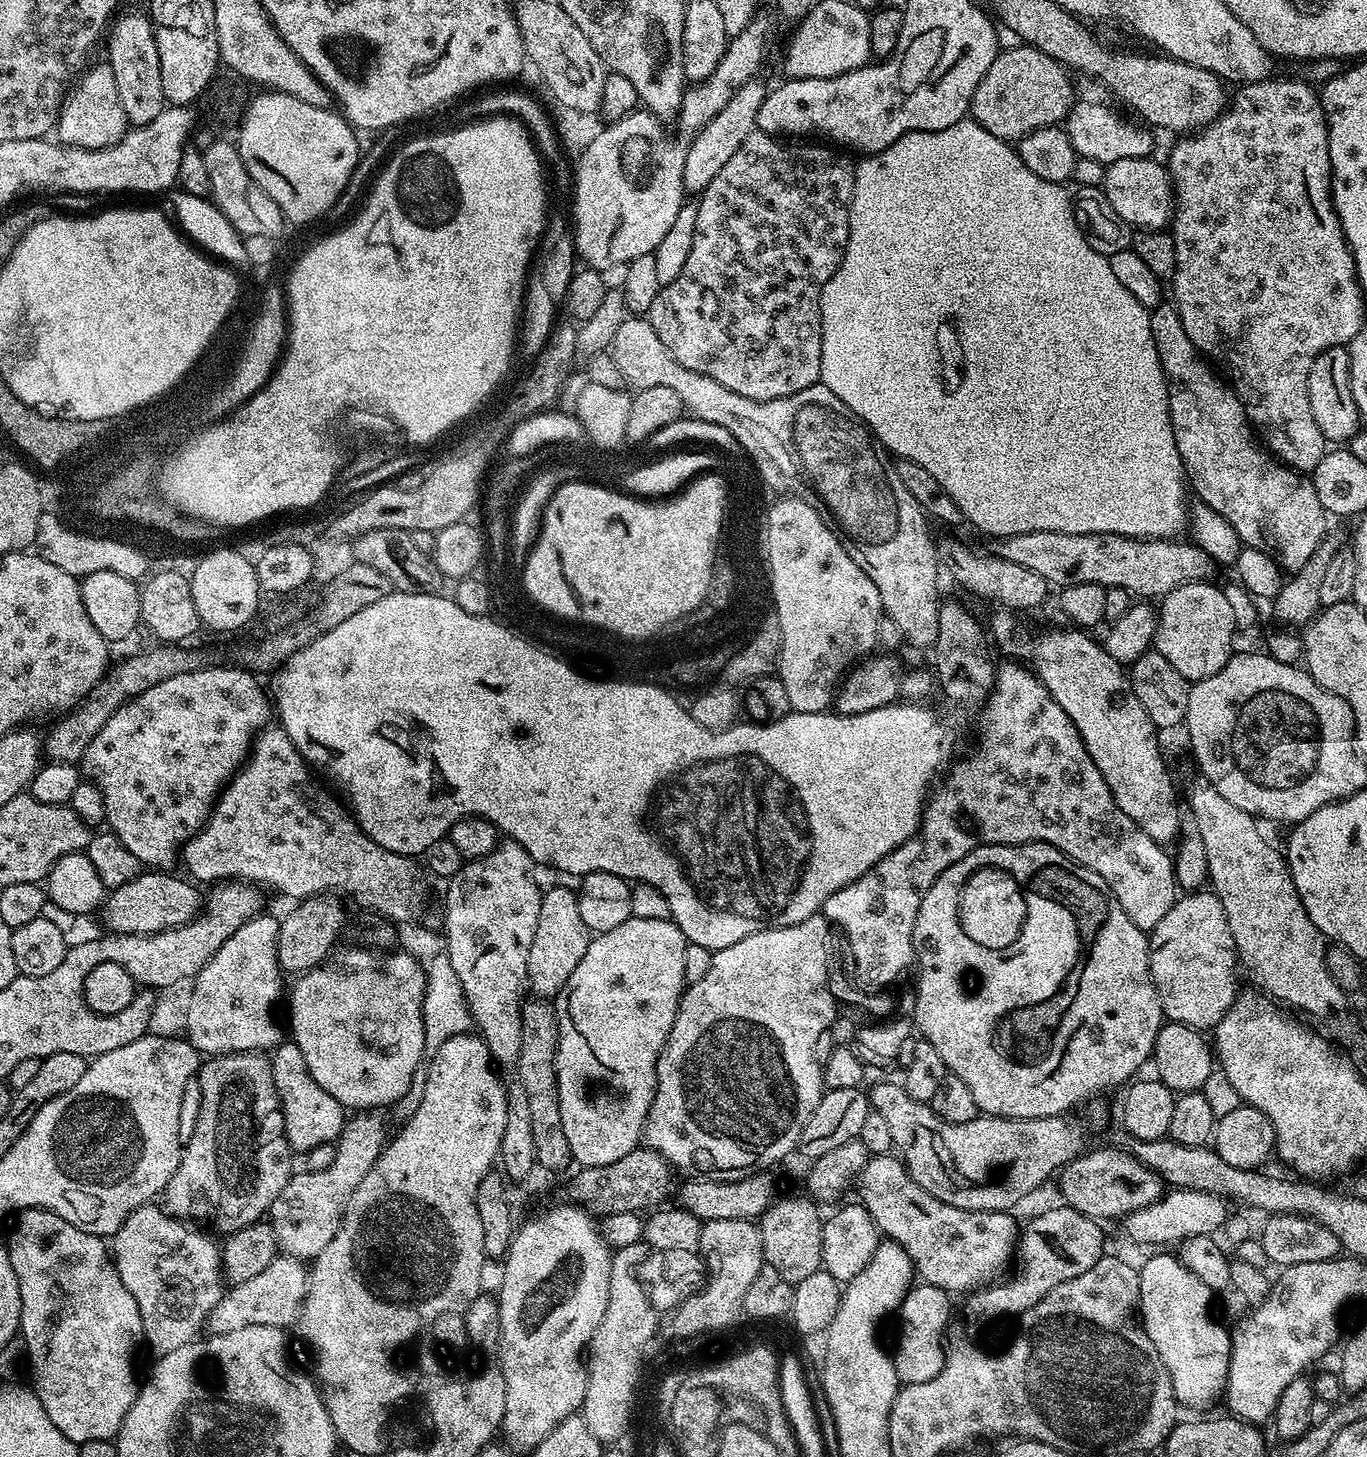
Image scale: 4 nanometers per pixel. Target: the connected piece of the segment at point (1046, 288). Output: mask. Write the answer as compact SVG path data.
M965 118L965 119L963 119L963 120L959 120L959 121L958 121L958 123L957 123L957 124L955 124L955 125L954 125L954 126L946 126L946 130L934 130L934 131L933 131L933 132L907 132L907 133L906 133L906 134L905 134L905 135L904 135L904 136L900 136L900 137L899 137L899 138L898 138L898 142L894 142L894 143L893 143L893 144L891 144L891 145L890 145L890 146L886 146L886 150L882 150L882 151L881 151L881 152L873 152L873 153L871 153L871 154L868 154L868 155L865 155L865 156L864 156L864 157L863 157L863 159L861 159L861 160L864 160L864 161L862 161L862 162L861 162L861 164L859 164L859 163L857 163L857 164L856 164L856 165L855 165L855 169L856 169L856 177L855 177L855 178L854 178L854 194L853 194L853 195L852 195L852 201L851 201L851 202L849 202L849 203L848 203L848 245L847 245L847 246L846 246L846 250L845 250L845 251L844 251L844 257L843 257L843 258L842 258L842 262L841 262L841 263L840 263L840 265L839 265L839 266L838 266L838 270L834 270L834 274L833 274L833 275L832 275L832 277L830 277L830 279L829 279L829 280L828 280L828 281L827 281L827 282L826 282L826 286L825 286L825 287L824 287L824 289L823 289L823 290L822 290L822 294L821 294L821 295L820 295L820 317L821 317L821 318L822 318L822 370L821 370L821 371L820 371L820 378L821 378L821 381L822 381L822 382L823 382L823 384L824 384L824 385L825 385L825 386L827 386L827 387L828 387L828 389L829 389L829 390L830 390L830 391L832 391L832 392L833 392L833 393L834 393L834 394L838 394L838 398L839 398L839 399L840 399L840 400L841 400L841 401L842 401L842 402L843 402L843 404L844 404L844 405L846 405L846 406L847 406L847 407L848 407L848 409L850 409L850 411L852 411L852 413L853 413L853 414L855 414L855 415L856 415L856 418L857 418L857 420L859 420L859 421L860 421L860 423L862 423L862 424L865 424L865 426L867 426L867 428L868 428L868 430L869 430L869 432L871 432L871 433L872 433L872 435L873 435L873 437L875 437L875 439L876 439L876 440L877 440L877 441L879 441L879 443L880 443L880 444L881 444L881 445L883 445L883 447L884 447L884 448L885 448L885 449L887 449L887 448L886 448L886 447L888 447L888 448L889 448L889 450L890 450L890 451L892 451L892 452L893 452L893 454L894 454L894 455L893 455L893 457L896 457L896 458L899 458L899 459L901 459L901 460L909 460L909 461L910 461L910 462L918 462L918 466L923 466L923 468L925 468L925 469L926 469L926 471L928 471L928 473L929 473L929 474L931 474L931 476L933 476L933 477L934 477L934 478L935 478L935 479L936 479L936 481L937 481L937 482L939 482L939 484L941 484L941 486L942 486L942 490L946 490L946 494L950 494L950 498L954 498L954 502L958 502L958 510L959 510L959 511L960 511L960 512L961 512L961 513L962 513L962 515L963 515L963 516L964 516L964 518L965 518L965 521L967 521L967 523L968 523L968 524L969 524L969 525L970 525L970 524L971 524L971 523L972 523L972 524L973 524L973 526L974 526L974 527L976 527L976 528L977 528L977 530L978 530L978 531L980 531L980 532L985 532L985 534L986 534L986 535L985 535L985 537L988 537L988 538L1003 538L1003 537L1006 537L1006 536L1013 536L1013 535L1014 535L1014 534L1026 534L1026 533L1027 533L1027 532L1033 532L1033 531L1034 531L1034 530L1054 530L1054 531L1055 531L1055 532L1057 532L1057 533L1058 533L1058 534L1122 534L1122 535L1123 535L1123 536L1133 536L1133 538L1135 538L1135 540L1171 540L1171 539L1173 539L1173 538L1176 538L1176 537L1179 537L1179 536L1180 536L1180 535L1181 535L1181 533L1180 533L1180 531L1182 531L1182 530L1183 530L1183 528L1184 528L1184 531L1185 531L1185 529L1187 529L1187 528L1188 528L1188 527L1189 527L1189 524L1190 524L1190 504L1189 504L1189 501L1187 501L1187 502L1186 502L1186 501L1184 501L1184 492L1185 492L1185 493L1186 493L1186 477L1185 477L1185 474L1184 474L1184 467L1183 467L1183 466L1182 466L1182 458L1181 458L1181 457L1180 457L1180 455L1179 455L1179 454L1178 454L1178 446L1177 446L1177 445L1176 445L1176 443L1175 443L1175 442L1174 442L1174 426L1173 426L1173 425L1172 425L1172 423L1171 423L1171 422L1170 422L1170 410L1169 410L1169 409L1168 409L1168 383L1167 383L1167 382L1166 382L1166 378L1165 378L1165 377L1164 377L1164 371L1163 371L1163 370L1162 370L1162 362L1161 362L1161 361L1160 361L1160 359L1159 359L1159 358L1158 358L1158 350L1157 350L1157 349L1156 349L1156 347L1155 347L1155 346L1154 346L1154 334L1150 334L1150 318L1149 318L1149 317L1148 317L1148 313L1149 313L1149 309L1146 309L1146 308L1144 308L1144 307L1143 307L1143 306L1142 306L1142 302L1138 302L1138 298L1134 298L1134 294L1130 294L1130 290L1126 290L1126 286L1122 286L1122 282L1118 282L1118 277L1117 277L1117 276L1116 276L1116 275L1115 275L1115 274L1114 274L1114 270L1110 270L1110 262L1109 262L1109 261L1108 261L1108 257L1106 257L1106 256L1103 256L1103 255L1102 255L1102 254L1098 254L1098 250L1094 250L1094 246L1090 246L1090 242L1086 242L1086 238L1085 238L1085 237L1084 237L1084 235L1083 235L1083 234L1082 234L1082 230L1081 230L1081 229L1080 229L1080 227L1079 227L1079 226L1078 226L1078 222L1077 222L1077 221L1076 221L1076 209L1075 209L1075 207L1074 207L1074 200L1073 200L1073 197L1072 197L1072 196L1071 196L1071 195L1070 195L1070 192L1067 192L1067 191L1068 191L1068 190L1069 190L1069 189L1068 189L1068 188L1067 188L1067 187L1065 187L1065 185L1062 185L1062 184L1055 184L1055 183L1054 183L1054 182L1046 182L1046 178L1038 178L1038 174L1034 174L1034 170L1030 170L1030 169L1028 169L1028 168L1027 168L1027 166L1026 166L1026 165L1025 165L1025 164L1024 164L1024 163L1023 163L1023 162L1022 162L1022 158L1021 158L1021 157L1020 157L1020 153L1019 153L1019 151L1017 151L1017 149L1016 149L1016 148L1015 148L1015 147L1013 147L1013 145L1012 145L1012 144L1011 144L1011 143L1008 143L1008 142L1005 142L1005 141L1002 141L1002 140L999 140L999 139L998 139L998 138L994 138L994 134L990 134L990 130L982 130L982 126L978 126L978 122L977 122L977 121L976 121L976 120L974 120L974 119L971 119L971 118Z

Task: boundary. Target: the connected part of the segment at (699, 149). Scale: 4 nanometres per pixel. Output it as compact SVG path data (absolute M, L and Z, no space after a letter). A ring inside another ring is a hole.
M755 76L747 80L736 89L726 106L722 108L695 136L689 141L686 163L683 167L683 184L687 193L699 194L714 180L715 175L726 163L731 155L742 146L742 142L752 131L755 131L758 110L768 93L768 85L762 76Z

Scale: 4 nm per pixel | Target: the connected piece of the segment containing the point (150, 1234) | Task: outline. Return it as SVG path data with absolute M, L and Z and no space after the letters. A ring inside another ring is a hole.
M149 1202L128 1215L126 1222L122 1222L122 1226L110 1238L110 1259L122 1278L122 1286L126 1286L126 1290L134 1294L134 1302L138 1302L144 1323L143 1339L146 1344L148 1340L152 1347L153 1357L159 1358L174 1354L174 1350L191 1344L201 1335L208 1316L226 1293L226 1281L222 1275L221 1245L216 1245L202 1229L195 1228L191 1219L174 1216L163 1207L160 1209L156 1206Z

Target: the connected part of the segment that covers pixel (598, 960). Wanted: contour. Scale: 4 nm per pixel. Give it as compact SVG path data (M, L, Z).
M631 916L622 926L614 926L614 930L593 935L588 941L586 954L582 954L582 962L574 966L574 974L566 982L566 986L558 997L558 1008L562 1013L558 1022L558 1050L556 1051L556 1073L558 1074L558 1106L562 1110L562 1130L566 1130L566 1142L572 1151L572 1160L577 1165L593 1168L594 1166L610 1166L610 1162L618 1162L618 1158L626 1158L634 1149L641 1147L644 1135L644 1123L648 1121L650 1106L656 1093L656 1067L666 1038L674 1026L674 1018L678 1014L680 1000L684 997L684 975L682 974L682 953L689 944L682 930L675 922L662 918L638 918Z

